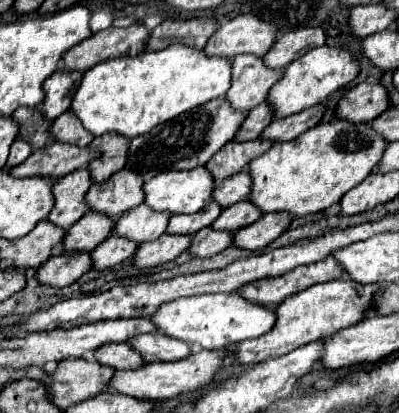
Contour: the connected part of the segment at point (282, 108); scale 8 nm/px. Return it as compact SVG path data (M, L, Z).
M323 45L323 47L307 51L303 57L289 63L283 69L283 77L269 89L265 101L273 107L273 115L277 119L283 119L285 115L293 115L293 113L299 113L303 109L309 109L317 103L321 103L333 91L337 91L343 85L347 85L349 81L353 81L357 71L359 71L359 65L349 51L345 51L341 47L331 49L331 47Z

